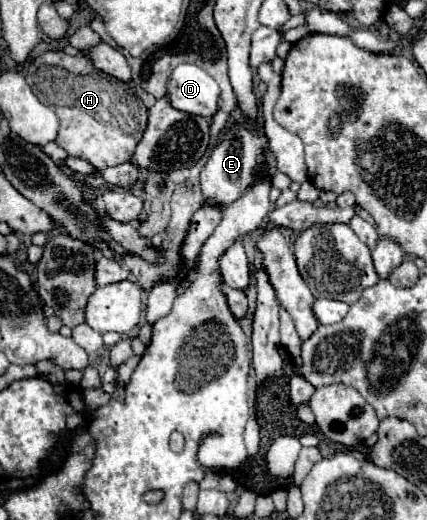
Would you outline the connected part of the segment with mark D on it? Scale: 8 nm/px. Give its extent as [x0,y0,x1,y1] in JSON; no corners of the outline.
[168,64,218,118]

